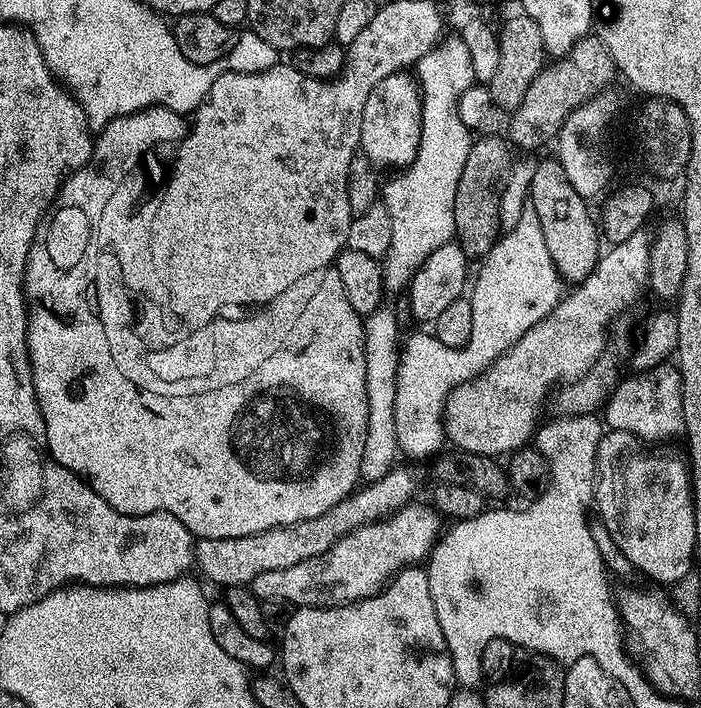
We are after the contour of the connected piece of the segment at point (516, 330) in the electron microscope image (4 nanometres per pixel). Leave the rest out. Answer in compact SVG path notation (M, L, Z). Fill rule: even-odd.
M520 223L513 228L507 238L497 240L495 256L496 268L500 272L484 272L477 280L475 277L471 285L473 330L469 340L461 348L444 345L431 331L426 330L414 333L400 352L400 328L387 310L370 314L364 320L366 382L370 382L366 384L370 386L366 388L366 396L372 394L374 398L378 398L368 400L368 410L374 410L374 416L386 420L390 418L390 406L394 406L396 437L392 439L392 448L362 448L361 481L371 482L378 478L386 478L388 471L397 467L399 460L396 459L403 451L416 460L424 460L427 456L434 455L443 444L446 444L446 409L452 392L461 384L469 384L483 375L500 356L505 356L528 330L547 318L560 304L566 292L566 284L556 271L556 266L550 258L550 250L546 248L546 238L536 223Z

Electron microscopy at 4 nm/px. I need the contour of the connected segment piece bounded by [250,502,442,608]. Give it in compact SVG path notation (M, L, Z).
M410 503L385 520L364 525L359 530L352 532L351 535L344 536L324 556L312 558L306 562L298 562L298 566L286 566L286 570L269 570L266 574L258 574L258 578L254 578L250 585L252 593L259 601L277 600L296 608L337 608L343 604L353 604L359 600L365 600L368 596L375 596L381 587L387 584L401 569L419 565L431 553L432 545L441 535L441 517L435 508L427 503L424 504Z

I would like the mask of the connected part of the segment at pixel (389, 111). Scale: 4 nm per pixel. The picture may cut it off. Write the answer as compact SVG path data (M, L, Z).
M407 71L382 78L382 82L370 90L370 98L366 98L366 110L362 110L360 148L363 155L369 156L372 163L381 169L403 170L414 162L419 141L420 90L417 81Z

